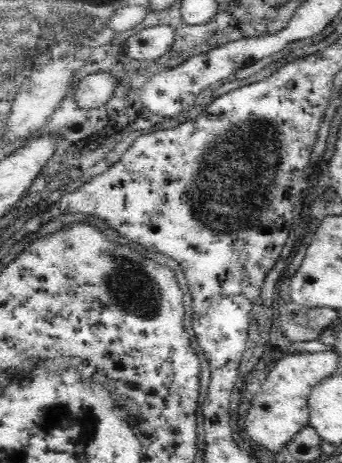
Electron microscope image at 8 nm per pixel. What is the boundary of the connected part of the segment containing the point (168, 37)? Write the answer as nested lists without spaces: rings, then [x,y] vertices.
[[[159,24],[135,33],[123,43],[123,51],[131,59],[157,59],[169,51],[175,39],[171,26]]]

